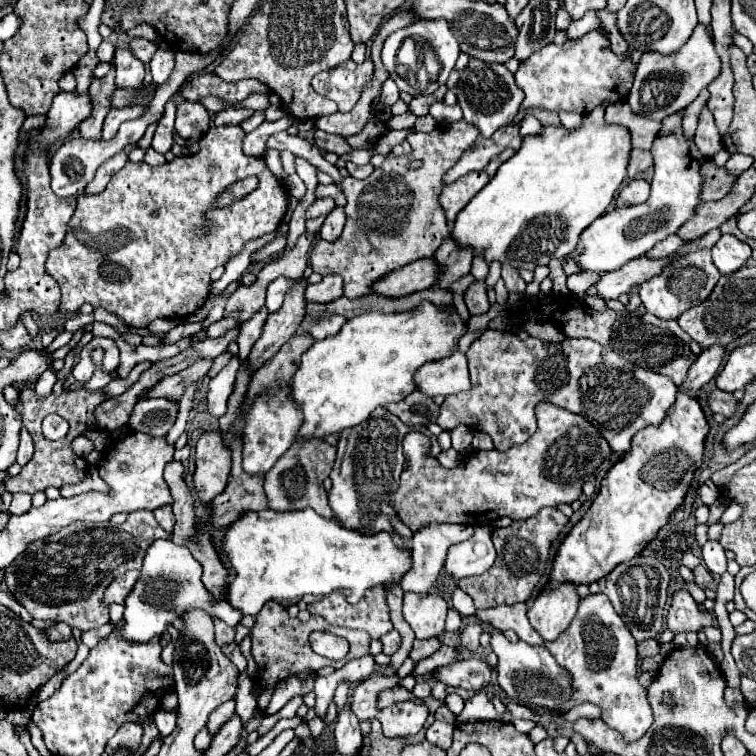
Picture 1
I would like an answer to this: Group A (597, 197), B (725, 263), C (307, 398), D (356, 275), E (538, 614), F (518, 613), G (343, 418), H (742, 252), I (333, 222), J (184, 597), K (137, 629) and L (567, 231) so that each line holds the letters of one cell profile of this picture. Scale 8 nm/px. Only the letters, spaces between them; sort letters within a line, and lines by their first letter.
A L
B H
C G
D
E
F
I
J K

